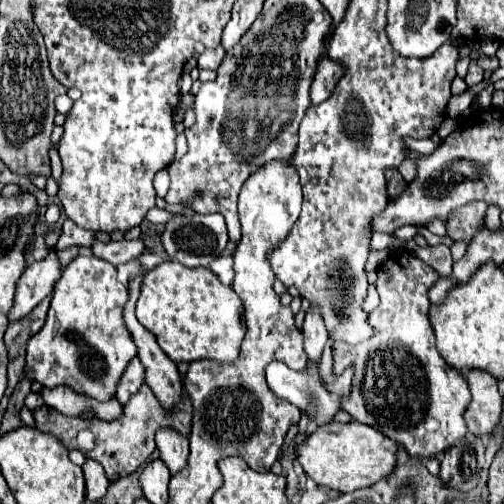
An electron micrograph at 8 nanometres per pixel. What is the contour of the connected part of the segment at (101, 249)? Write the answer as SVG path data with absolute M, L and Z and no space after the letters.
M135 239L135 241L111 241L111 243L101 243L101 241L95 241L91 251L95 257L99 259L105 259L109 261L111 265L121 265L121 263L127 263L135 257L139 257L143 253L143 241L141 239Z

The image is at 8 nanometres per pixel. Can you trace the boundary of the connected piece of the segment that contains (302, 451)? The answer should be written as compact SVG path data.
M349 421L317 427L295 447L295 457L301 463L305 475L317 485L339 493L351 493L363 487L371 487L381 477L387 477L395 467L395 451L399 447L401 445L387 439L373 427Z

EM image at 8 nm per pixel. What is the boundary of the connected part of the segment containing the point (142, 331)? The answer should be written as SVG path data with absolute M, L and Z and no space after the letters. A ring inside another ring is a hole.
M137 277L135 281L129 283L129 301L127 301L127 305L125 305L125 315L123 315L123 317L125 317L125 323L127 323L129 331L131 331L131 335L133 335L135 345L137 345L137 349L139 349L139 359L141 359L141 363L145 365L147 385L151 387L151 391L155 393L155 397L159 399L159 403L161 403L163 407L167 407L167 411L171 411L173 407L177 407L177 403L179 403L181 397L183 397L183 383L181 383L177 365L161 351L161 347L159 347L155 335L153 335L149 329L145 329L145 327L137 321L137 317L135 317L135 303L137 303L137 297L139 297L139 285L141 285L141 277Z

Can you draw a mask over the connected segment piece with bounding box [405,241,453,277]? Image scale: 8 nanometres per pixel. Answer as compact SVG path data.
M409 241L405 245L407 249L411 249L411 253L415 253L419 259L423 259L427 265L431 265L439 275L443 277L451 277L451 253L447 245L437 245L437 247L419 247L415 241Z

